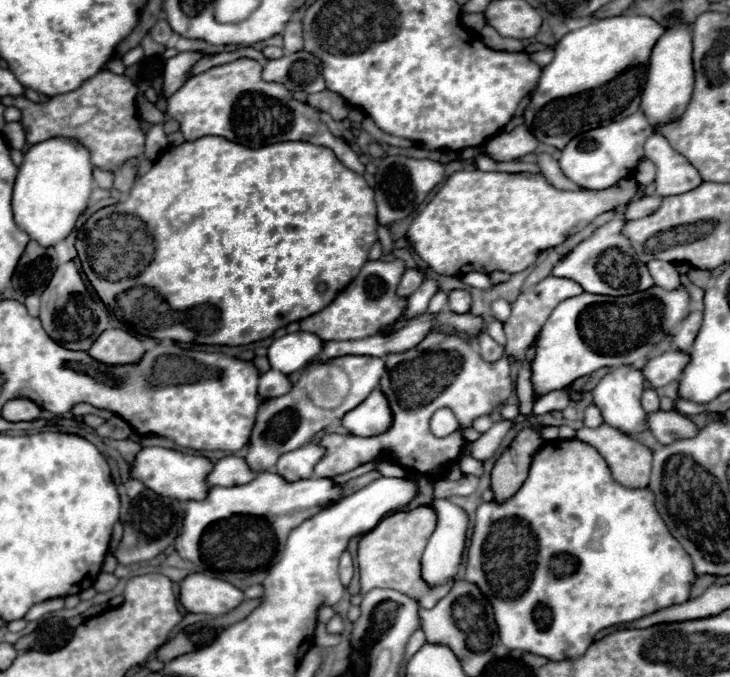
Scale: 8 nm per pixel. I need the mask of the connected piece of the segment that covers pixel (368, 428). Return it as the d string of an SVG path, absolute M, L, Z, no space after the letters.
M374 388L362 404L346 412L342 418L342 426L356 436L382 434L390 426L390 422L392 422L392 412L380 388Z

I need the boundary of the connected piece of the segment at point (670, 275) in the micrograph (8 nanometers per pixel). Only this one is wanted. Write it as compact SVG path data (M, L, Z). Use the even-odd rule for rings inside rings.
M650 260L648 270L658 286L662 286L666 290L674 290L680 286L680 274L676 272L674 264L668 264L662 260Z

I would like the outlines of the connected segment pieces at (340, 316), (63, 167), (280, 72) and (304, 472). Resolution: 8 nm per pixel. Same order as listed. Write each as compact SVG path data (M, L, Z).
M368 260L356 280L344 288L332 304L328 304L324 310L304 318L300 322L300 328L306 332L312 332L320 336L324 342L328 340L360 340L374 336L380 332L384 326L392 324L404 310L406 300L396 296L396 286L400 282L400 276L404 274L404 262L394 260L394 262L382 262L382 260Z
M58 136L32 144L24 154L24 162L14 182L12 210L16 224L40 246L52 246L64 240L88 206L88 198L94 188L92 170L88 148L76 144L76 140Z
M294 52L294 54L284 54L278 60L268 60L264 66L264 80L268 82L280 82L288 90L298 92L322 92L324 78L320 72L320 60L308 52Z
M308 442L304 446L280 456L280 460L276 464L276 474L280 474L288 482L312 478L314 464L322 458L322 454L324 454L322 446L318 446L316 442Z

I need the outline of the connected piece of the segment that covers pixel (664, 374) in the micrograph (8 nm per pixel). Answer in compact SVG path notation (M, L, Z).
M672 350L672 352L658 354L654 358L648 358L646 364L640 368L640 372L650 382L652 388L660 388L676 380L686 364L688 364L688 356L684 352Z

